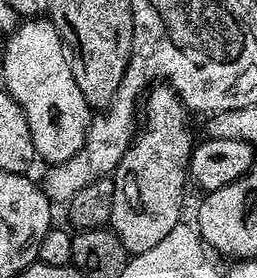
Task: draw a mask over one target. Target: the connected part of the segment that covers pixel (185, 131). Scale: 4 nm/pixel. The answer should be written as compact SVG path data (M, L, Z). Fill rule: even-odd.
M155 83L146 90L145 100L141 105L141 132L132 140L125 151L121 163L115 169L113 180L113 211L109 222L110 228L119 236L128 254L138 255L155 249L157 243L181 224L179 212L183 209L183 177L185 181L185 162L190 158L193 148L191 129L187 126L188 110L179 96L166 83Z

